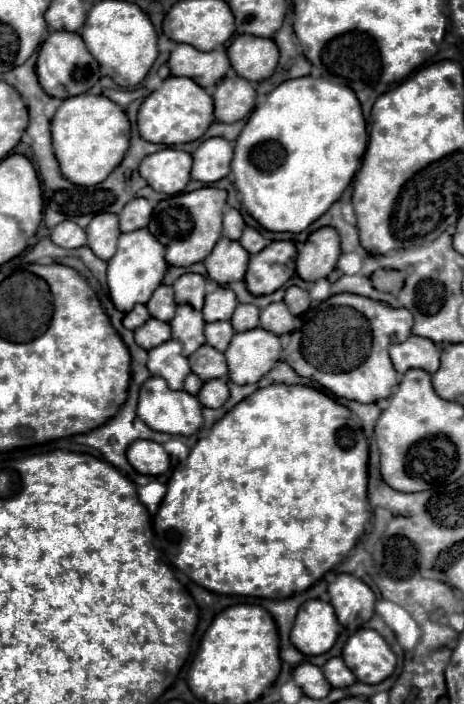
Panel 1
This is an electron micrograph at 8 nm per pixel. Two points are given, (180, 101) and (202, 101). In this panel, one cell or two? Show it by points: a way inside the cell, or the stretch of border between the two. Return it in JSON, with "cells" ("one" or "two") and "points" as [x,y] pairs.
{"cells":"one","points":[[192,98]]}

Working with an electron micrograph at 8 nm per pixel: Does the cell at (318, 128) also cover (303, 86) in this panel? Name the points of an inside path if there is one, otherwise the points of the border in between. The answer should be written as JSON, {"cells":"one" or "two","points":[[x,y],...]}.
{"cells":"one","points":[[315,128]]}

